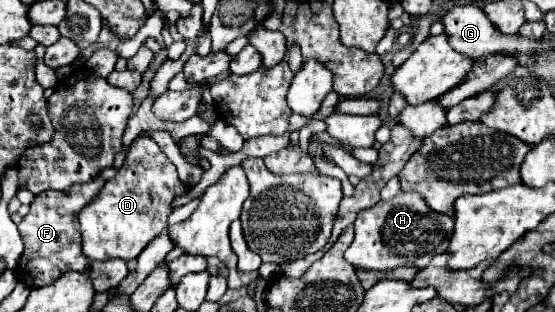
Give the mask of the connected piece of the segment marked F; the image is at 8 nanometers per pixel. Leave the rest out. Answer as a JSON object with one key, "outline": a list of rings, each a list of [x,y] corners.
{"outline":[[[95,178],[95,182],[85,182],[83,186],[73,186],[71,190],[47,190],[39,196],[35,196],[35,202],[31,204],[29,214],[21,220],[19,232],[25,242],[25,252],[19,258],[17,264],[17,280],[23,282],[29,288],[49,286],[53,284],[61,274],[65,272],[83,272],[91,278],[95,292],[107,292],[119,286],[119,282],[129,274],[127,264],[123,260],[111,260],[111,262],[93,262],[89,260],[81,250],[81,232],[77,214],[83,206],[95,200],[105,180]]]}

